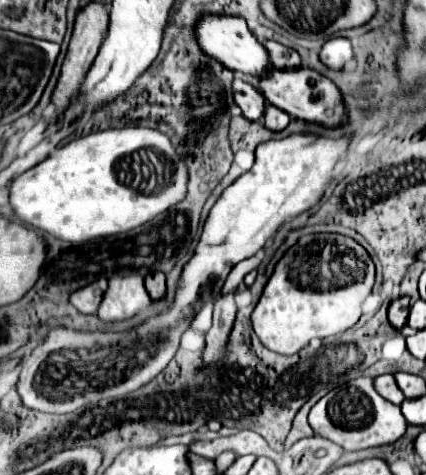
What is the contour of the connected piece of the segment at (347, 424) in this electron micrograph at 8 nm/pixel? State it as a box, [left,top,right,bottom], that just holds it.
[309,378,407,450]

